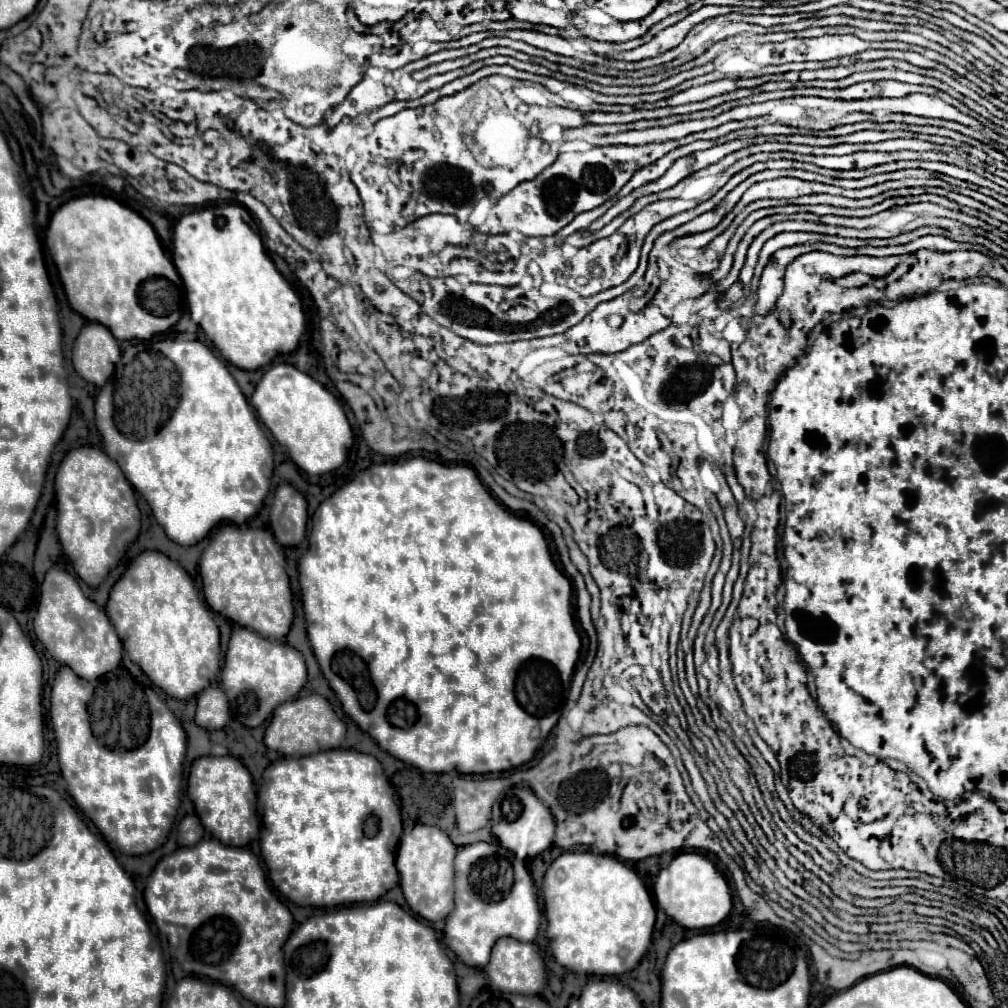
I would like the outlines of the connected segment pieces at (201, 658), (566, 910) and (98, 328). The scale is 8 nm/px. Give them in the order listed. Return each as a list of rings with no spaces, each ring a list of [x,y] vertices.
[[[142,552],[126,570],[124,578],[118,580],[110,592],[106,604],[106,614],[110,616],[124,648],[122,665],[142,686],[160,688],[168,696],[186,700],[200,694],[210,680],[220,670],[220,632],[214,624],[213,612],[205,604],[196,590],[191,576],[186,570],[166,558],[160,552]]]
[[[564,852],[550,864],[542,894],[550,948],[564,968],[579,975],[617,976],[630,972],[646,954],[656,920],[654,902],[637,872],[618,858],[594,852]]]
[[[86,324],[72,348],[76,372],[94,386],[104,386],[121,358],[116,338],[102,324]]]

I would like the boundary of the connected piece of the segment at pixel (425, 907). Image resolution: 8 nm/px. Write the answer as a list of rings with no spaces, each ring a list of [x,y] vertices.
[[[416,824],[408,834],[400,838],[396,866],[400,872],[400,886],[404,898],[412,912],[430,922],[444,920],[454,908],[454,856],[456,846],[436,826]]]

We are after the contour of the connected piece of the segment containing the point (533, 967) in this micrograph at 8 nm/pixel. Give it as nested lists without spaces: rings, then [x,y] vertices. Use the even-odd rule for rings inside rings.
[[[512,938],[496,942],[486,974],[504,992],[538,994],[546,984],[546,968],[536,946]]]

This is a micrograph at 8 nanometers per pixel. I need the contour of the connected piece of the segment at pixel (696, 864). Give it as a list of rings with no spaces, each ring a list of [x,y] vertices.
[[[696,852],[678,854],[666,868],[660,870],[654,884],[654,896],[658,906],[670,918],[690,930],[712,928],[720,924],[732,910],[732,896],[726,880],[708,858]]]

